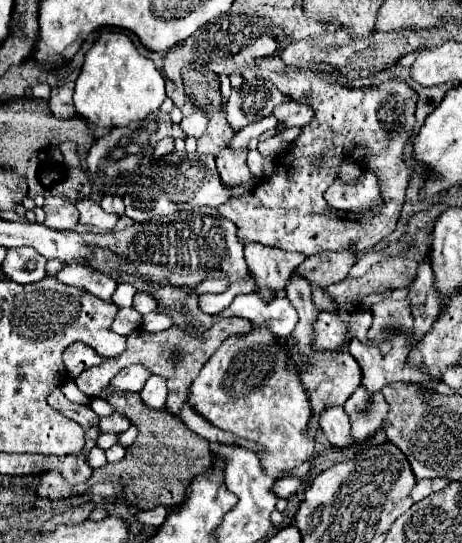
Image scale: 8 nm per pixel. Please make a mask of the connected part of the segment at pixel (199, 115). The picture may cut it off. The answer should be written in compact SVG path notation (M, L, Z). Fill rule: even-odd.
M197 108L192 115L188 116L188 118L184 118L184 120L180 122L182 130L184 130L188 136L194 136L194 138L200 138L200 136L204 134L207 124L208 118L206 117L206 114Z

